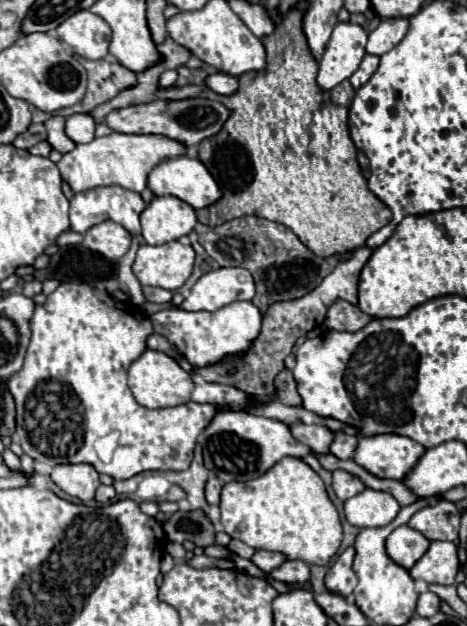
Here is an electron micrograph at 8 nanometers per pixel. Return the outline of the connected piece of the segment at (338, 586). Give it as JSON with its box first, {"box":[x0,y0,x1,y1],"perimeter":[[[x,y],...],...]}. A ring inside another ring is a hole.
{"box":[325,546,357,596],"perimeter":[[[349,546],[335,560],[335,564],[329,568],[329,572],[325,576],[325,586],[327,586],[329,592],[341,594],[341,596],[347,596],[347,594],[353,592],[353,588],[357,586],[357,576],[355,576],[355,572],[351,568],[353,558],[355,558],[355,548]]]}

